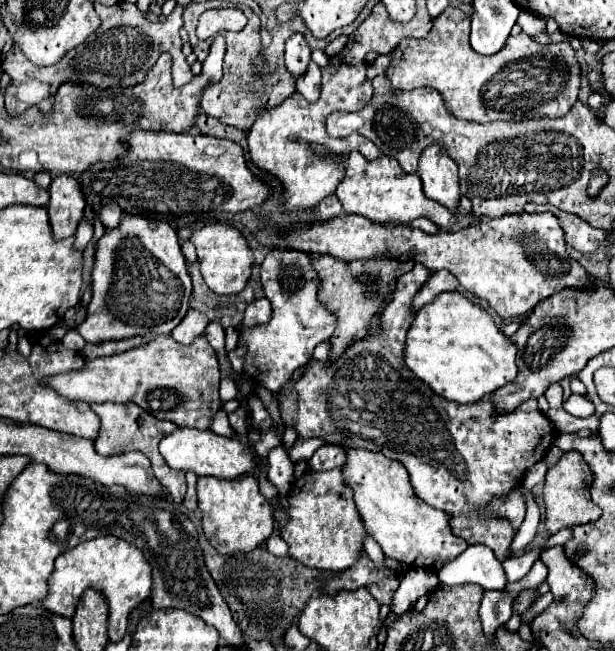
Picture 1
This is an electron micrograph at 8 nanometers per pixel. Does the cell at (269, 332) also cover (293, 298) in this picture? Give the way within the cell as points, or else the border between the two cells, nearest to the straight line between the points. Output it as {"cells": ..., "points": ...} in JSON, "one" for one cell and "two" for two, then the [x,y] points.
{"cells":"one","points":[[287,318]]}

